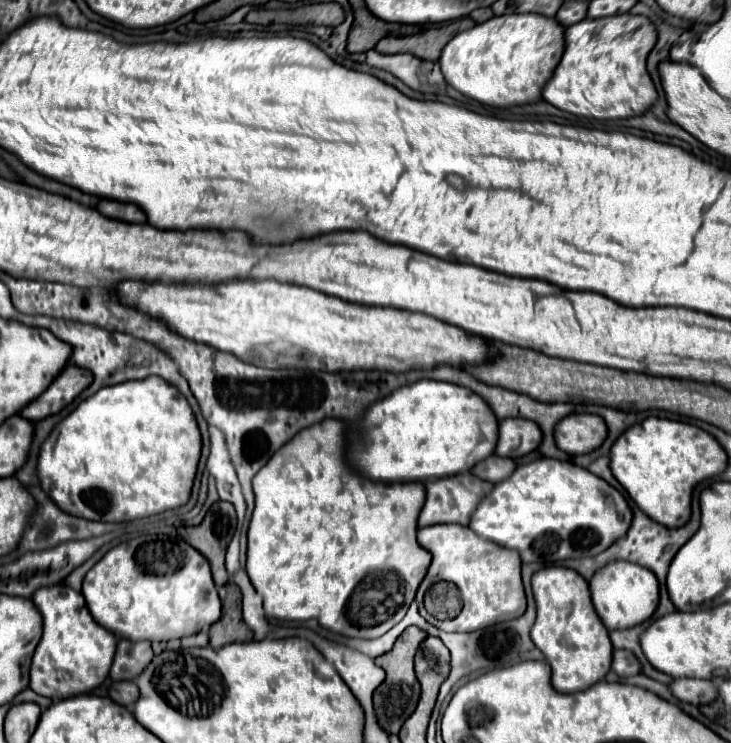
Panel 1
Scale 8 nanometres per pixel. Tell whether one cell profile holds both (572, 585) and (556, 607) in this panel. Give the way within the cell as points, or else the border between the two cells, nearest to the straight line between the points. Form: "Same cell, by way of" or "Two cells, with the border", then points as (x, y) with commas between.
Same cell, by way of (567, 598)

